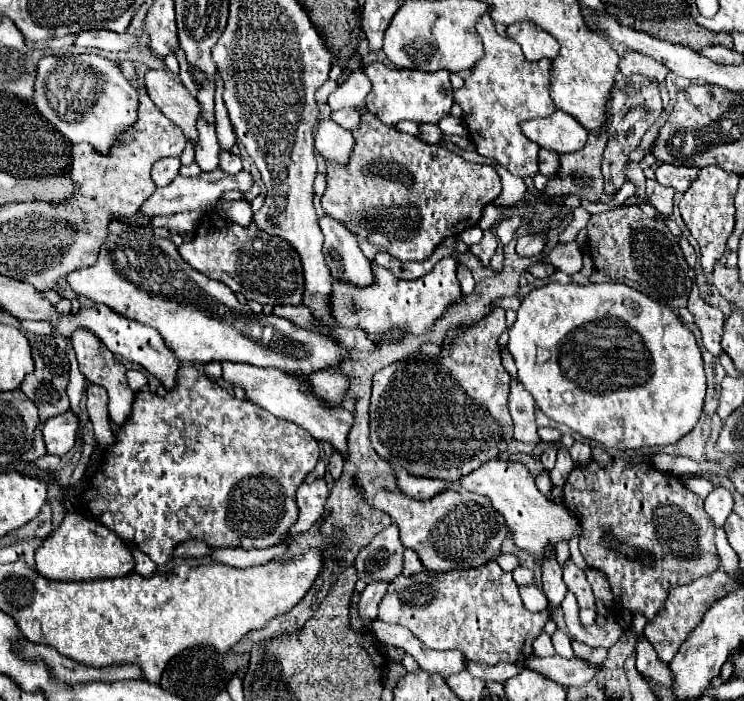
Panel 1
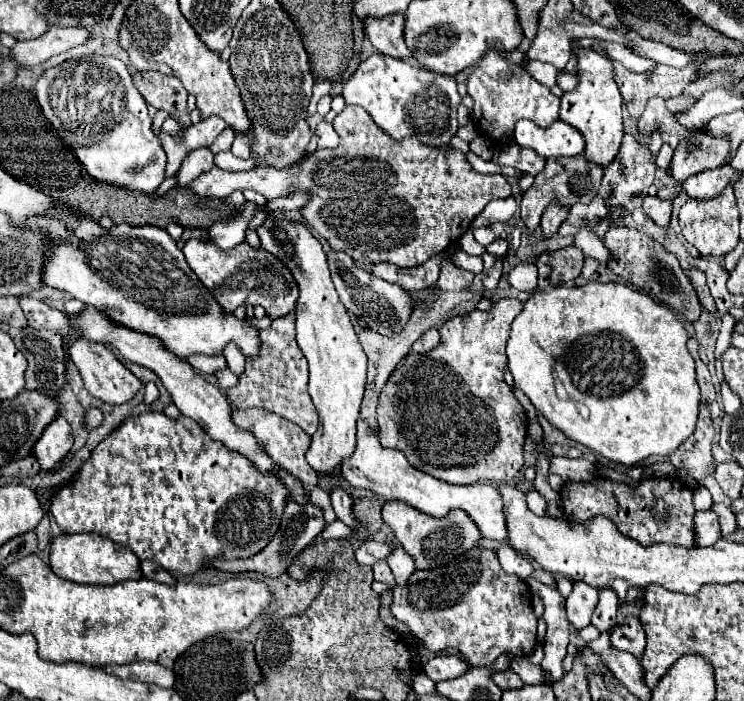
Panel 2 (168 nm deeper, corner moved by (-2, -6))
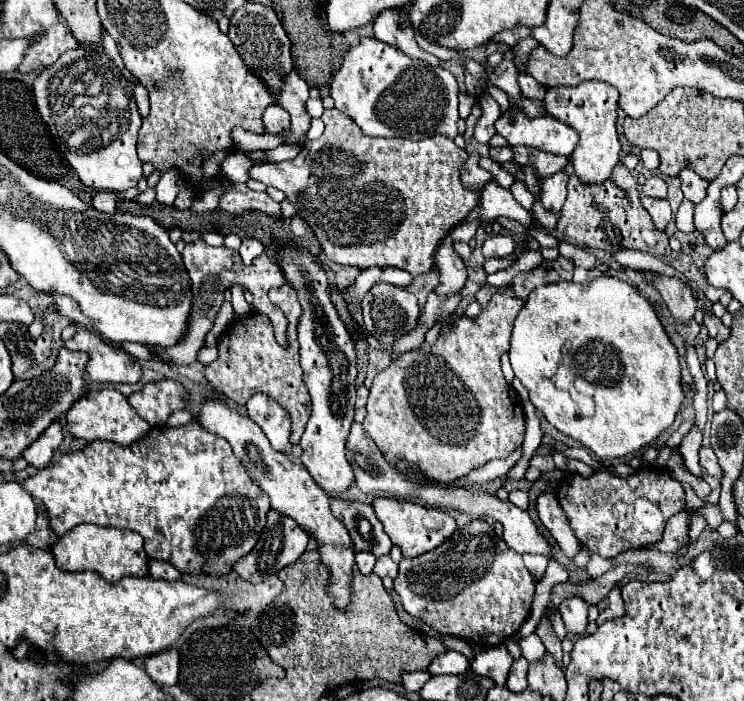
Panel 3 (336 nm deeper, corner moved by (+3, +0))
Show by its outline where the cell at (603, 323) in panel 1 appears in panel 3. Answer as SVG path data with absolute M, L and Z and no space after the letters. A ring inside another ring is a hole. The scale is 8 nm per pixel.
M604 275L588 283L560 281L560 283L536 287L528 295L522 311L514 321L508 355L516 377L528 389L532 405L560 433L572 437L574 441L580 441L586 449L590 449L600 459L624 457L628 453L634 453L650 445L674 423L682 407L682 401L686 397L680 385L682 377L680 377L678 351L672 345L670 337L666 335L656 315L656 309L650 305L648 299L644 299L636 291L636 287L616 277ZM560 365L566 365L576 375L574 387L580 395L584 395L584 401L574 401L570 393L560 393L560 389L556 389L552 377L556 375ZM592 371L594 375L598 375L598 389L592 389Z

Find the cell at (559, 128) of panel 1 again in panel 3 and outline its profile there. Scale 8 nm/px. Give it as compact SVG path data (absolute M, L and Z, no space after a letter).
M514 109L500 115L496 121L496 131L512 145L536 147L554 155L572 155L578 145L578 133L566 123L560 123L552 115L530 119Z

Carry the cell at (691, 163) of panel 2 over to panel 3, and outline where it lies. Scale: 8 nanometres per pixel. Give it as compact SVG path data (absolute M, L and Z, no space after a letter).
M684 167L678 177L682 181L682 191L686 199L690 199L692 203L700 203L706 197L708 183L692 167Z

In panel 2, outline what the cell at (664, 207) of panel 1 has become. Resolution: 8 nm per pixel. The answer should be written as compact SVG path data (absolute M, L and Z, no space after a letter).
M647 195L643 199L643 209L645 213L659 225L659 227L667 227L669 219L671 219L671 201L663 201L657 195L651 197Z

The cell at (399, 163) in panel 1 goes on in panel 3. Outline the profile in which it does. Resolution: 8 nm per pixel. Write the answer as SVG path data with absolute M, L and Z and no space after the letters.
M326 109L322 121L326 123L322 139L306 141L302 151L290 161L252 165L248 171L250 179L262 181L264 185L272 185L286 193L298 215L314 231L324 255L334 263L358 269L390 265L412 275L433 270L436 247L452 227L466 219L480 199L480 193L462 185L460 179L460 169L464 167L468 153L456 147L454 141L444 139L444 135L434 135L434 139L422 141L368 137L354 119L338 109Z

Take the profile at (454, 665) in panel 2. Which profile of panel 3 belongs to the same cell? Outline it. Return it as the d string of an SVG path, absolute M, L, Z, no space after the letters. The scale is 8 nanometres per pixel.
M446 651L446 653L438 655L438 657L430 663L428 671L430 671L430 675L464 673L464 671L468 669L468 665L470 665L470 661L468 661L462 653L458 653L458 651Z

